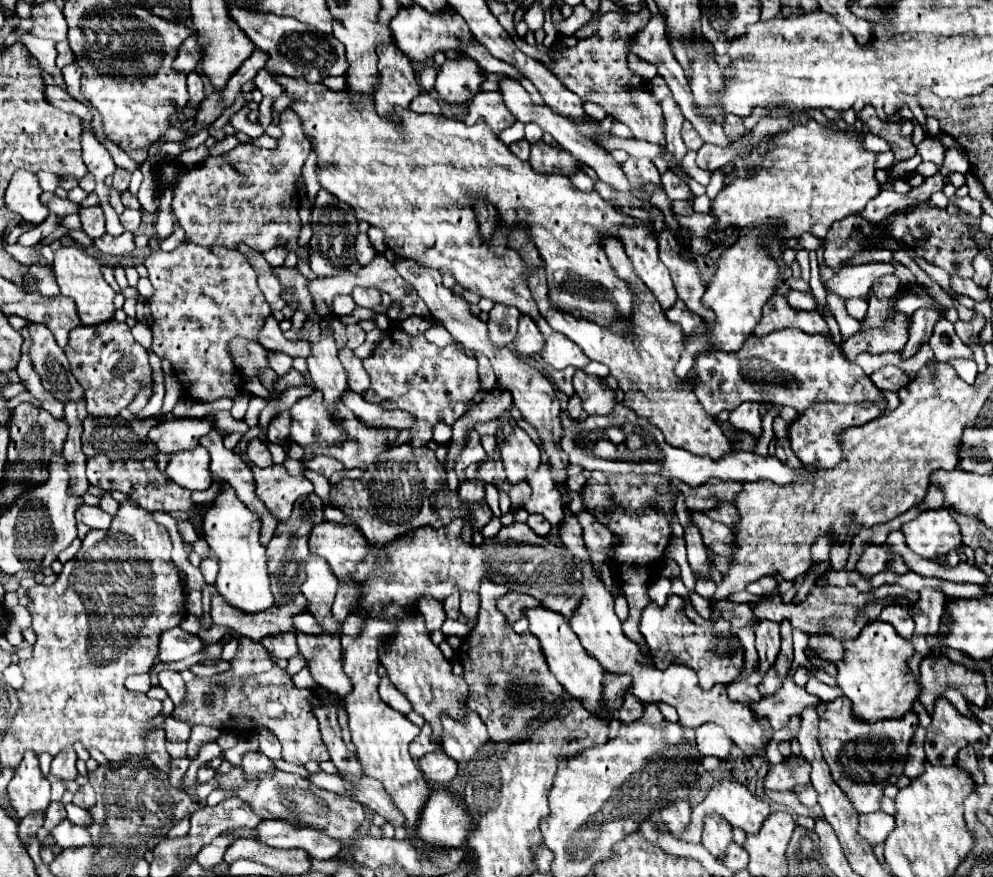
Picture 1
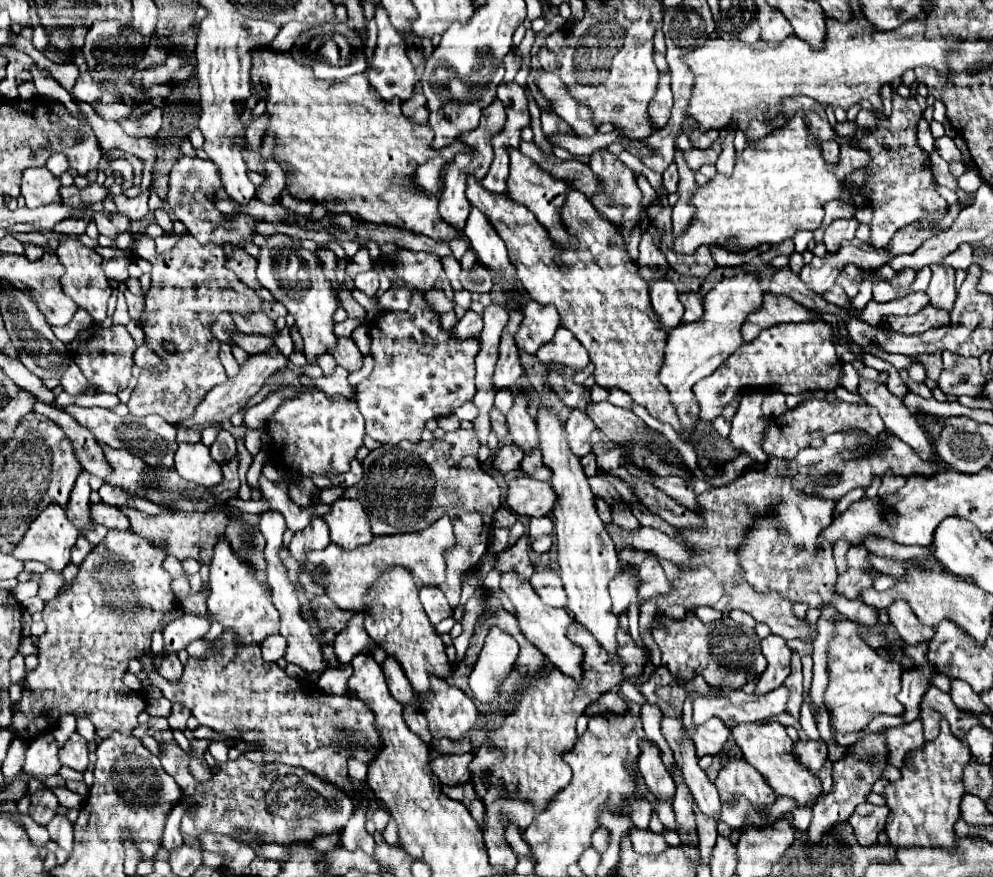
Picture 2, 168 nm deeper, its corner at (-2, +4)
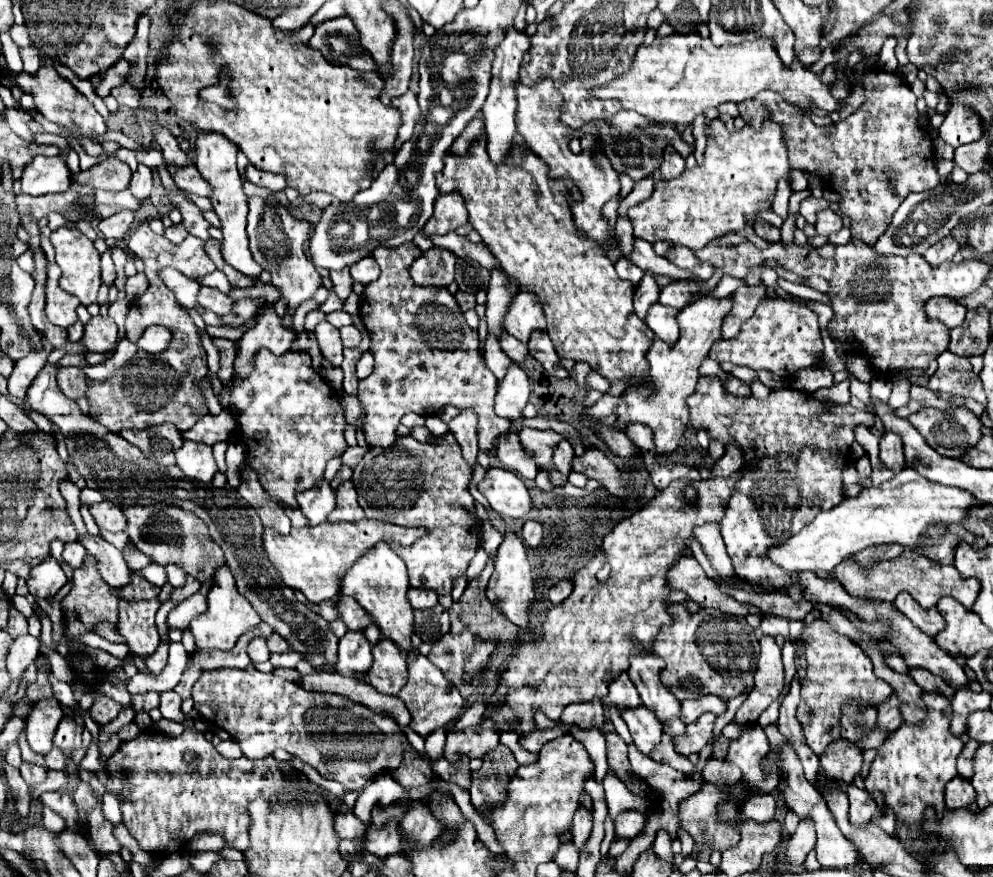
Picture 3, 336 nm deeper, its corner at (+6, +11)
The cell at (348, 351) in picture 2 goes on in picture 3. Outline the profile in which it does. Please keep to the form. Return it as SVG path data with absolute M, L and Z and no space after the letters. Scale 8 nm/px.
M323 320L315 328L315 336L317 336L317 342L319 342L321 354L333 366L341 366L341 362L343 362L343 346L341 346L339 330L335 326L331 326L327 320Z

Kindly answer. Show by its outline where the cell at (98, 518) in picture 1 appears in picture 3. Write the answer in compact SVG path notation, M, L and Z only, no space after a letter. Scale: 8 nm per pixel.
M103 500L99 504L91 504L89 512L91 512L91 516L93 516L93 520L97 522L99 528L111 530L111 532L125 530L125 516L123 516L119 506Z

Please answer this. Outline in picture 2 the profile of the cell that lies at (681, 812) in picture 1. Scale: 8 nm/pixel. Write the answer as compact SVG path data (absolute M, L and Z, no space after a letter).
M647 741L647 747L643 747L643 755L639 755L639 773L655 799L659 799L659 801L673 799L673 795L675 795L673 777L669 775L667 767L663 765L659 749L651 741Z

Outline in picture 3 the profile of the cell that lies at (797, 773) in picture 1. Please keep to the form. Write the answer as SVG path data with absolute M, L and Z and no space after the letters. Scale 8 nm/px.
M813 620L811 624L805 624L799 640L803 642L805 650L807 674L805 680L799 680L801 702L797 708L797 720L803 728L805 744L817 756L821 756L827 744L841 738L841 706L847 700L861 700L863 704L881 704L891 696L891 686L873 674L873 664L869 656L857 644L853 644L847 636L841 636L831 630L831 626L823 620Z

